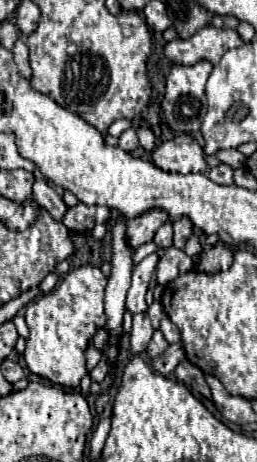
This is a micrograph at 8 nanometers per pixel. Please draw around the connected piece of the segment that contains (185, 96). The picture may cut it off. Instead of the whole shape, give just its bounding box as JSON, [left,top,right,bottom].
[161,61,213,133]

